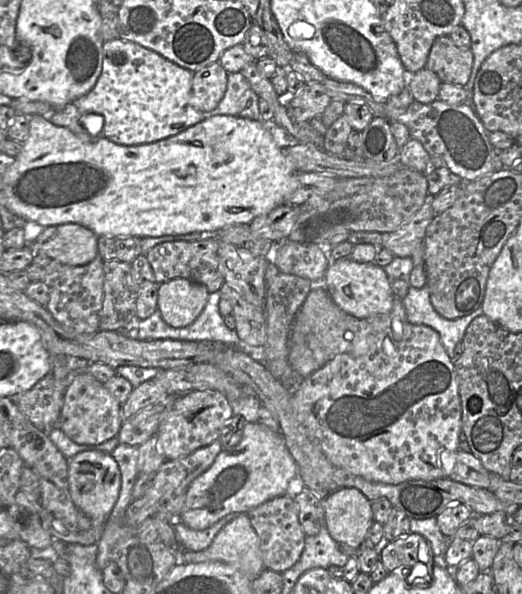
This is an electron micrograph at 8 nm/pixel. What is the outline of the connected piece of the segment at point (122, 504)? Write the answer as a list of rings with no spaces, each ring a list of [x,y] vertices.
[[[121,443],[111,452],[111,455],[121,472],[121,488],[118,500],[107,522],[122,523],[125,510],[133,502],[132,490],[138,478],[138,447]]]

